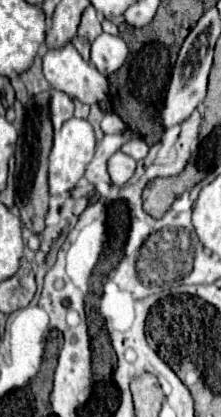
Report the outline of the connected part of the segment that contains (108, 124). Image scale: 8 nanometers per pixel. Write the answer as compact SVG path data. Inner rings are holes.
M106 111L106 115L104 115L104 119L102 119L100 125L102 125L104 133L122 133L126 129L124 121L114 111Z

